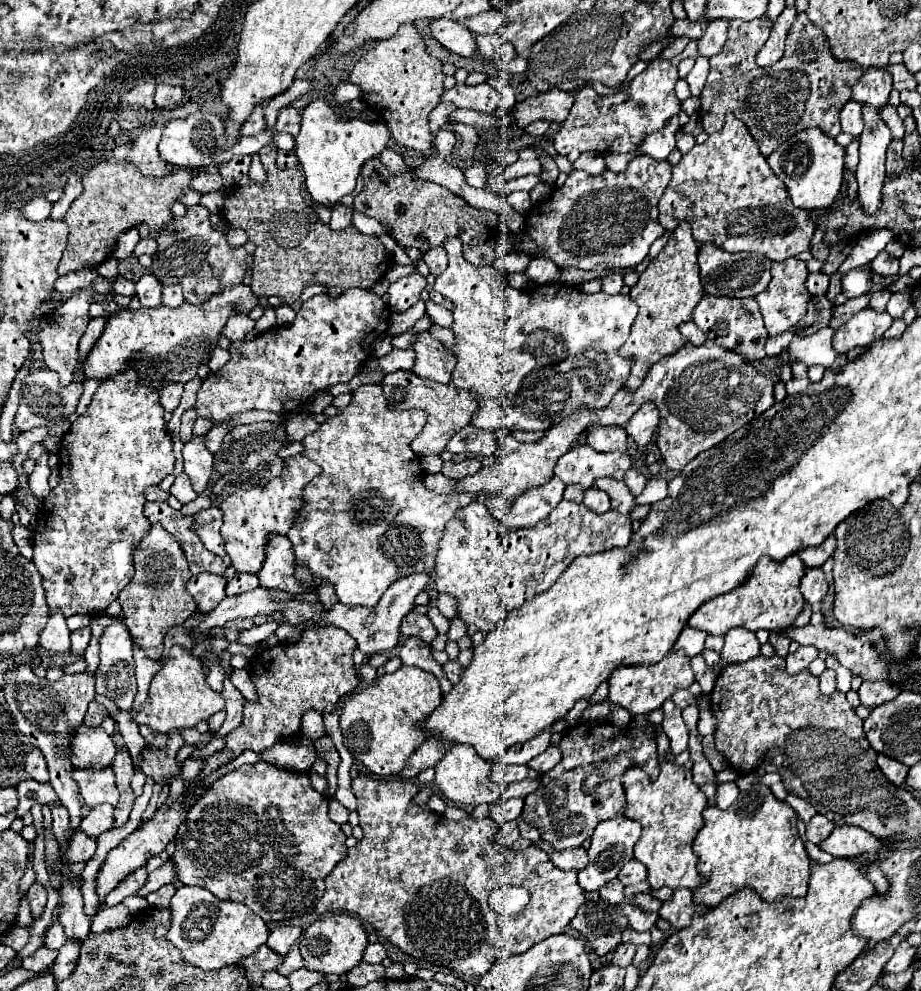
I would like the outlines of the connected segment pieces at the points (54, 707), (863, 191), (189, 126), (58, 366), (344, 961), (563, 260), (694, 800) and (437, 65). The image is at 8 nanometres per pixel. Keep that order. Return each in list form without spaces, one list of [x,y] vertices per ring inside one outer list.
[[[14,664],[14,668],[8,670],[6,676],[4,676],[4,688],[2,690],[4,690],[4,698],[8,702],[8,708],[22,716],[24,726],[34,728],[34,738],[38,738],[36,728],[40,728],[40,742],[32,742],[32,744],[36,748],[40,748],[42,754],[46,756],[48,772],[50,772],[50,784],[54,788],[56,796],[60,798],[60,802],[70,812],[70,826],[68,826],[70,834],[64,842],[60,842],[60,852],[68,850],[70,836],[80,828],[80,822],[82,822],[78,786],[76,786],[76,782],[72,782],[72,776],[70,776],[74,766],[68,762],[68,742],[66,742],[66,738],[70,738],[72,728],[82,724],[84,714],[88,710],[88,702],[92,702],[94,696],[96,696],[94,682],[96,682],[96,676],[88,674],[88,672],[72,674],[72,676],[64,674],[56,682],[48,682],[46,678],[38,678],[32,672],[32,668],[26,666],[26,664]]]
[[[864,106],[864,132],[860,134],[860,164],[856,170],[858,178],[858,200],[868,212],[880,208],[880,192],[884,186],[886,170],[884,156],[892,140],[890,128],[880,118],[880,108]]]
[[[192,114],[186,120],[172,120],[162,134],[162,140],[158,144],[158,152],[160,158],[172,166],[178,168],[194,168],[194,170],[206,170],[206,168],[214,168],[220,166],[224,162],[228,162],[232,156],[236,154],[256,154],[264,144],[274,142],[278,150],[292,150],[294,148],[294,138],[290,134],[278,132],[274,138],[270,138],[270,134],[266,132],[262,136],[262,132],[254,134],[254,136],[238,136],[234,146],[226,146],[226,128],[224,122],[218,116],[212,114]]]
[[[90,286],[80,290],[76,296],[72,296],[68,302],[60,304],[56,308],[54,314],[46,316],[46,318],[40,318],[38,320],[38,330],[36,330],[36,336],[42,344],[42,354],[44,354],[44,362],[50,370],[58,372],[60,376],[60,386],[68,386],[74,378],[74,370],[78,368],[78,340],[80,336],[84,334],[88,322],[90,322],[90,316],[88,316],[88,308],[90,308],[90,296],[88,292],[94,292]]]
[[[330,914],[308,926],[304,940],[300,942],[300,954],[304,958],[306,970],[316,970],[322,974],[346,974],[362,960],[362,952],[368,946],[364,926],[358,918],[346,914]]]
[[[634,156],[634,158],[630,160],[626,172],[620,172],[620,174],[610,172],[610,170],[604,170],[602,174],[592,176],[592,174],[582,172],[582,170],[572,170],[572,172],[568,174],[566,182],[564,182],[560,188],[554,188],[554,190],[552,190],[552,196],[550,196],[548,200],[542,202],[540,206],[534,206],[534,208],[530,210],[530,214],[526,216],[526,232],[528,232],[530,240],[534,240],[534,244],[536,244],[536,256],[552,260],[560,270],[564,270],[564,268],[582,268],[582,270],[590,272],[590,270],[598,270],[598,268],[634,268],[634,266],[638,266],[638,264],[648,256],[648,250],[650,250],[652,242],[654,242],[656,238],[660,238],[660,236],[666,232],[666,230],[660,226],[660,222],[658,222],[658,200],[660,200],[660,196],[664,194],[664,190],[666,190],[670,178],[672,178],[672,164],[668,164],[666,160],[654,160],[654,158],[650,158],[650,156]]]
[[[660,756],[660,776],[654,782],[638,766],[630,766],[622,784],[626,792],[624,816],[642,824],[642,836],[634,846],[634,858],[648,868],[652,890],[668,886],[672,890],[688,888],[694,892],[704,884],[704,878],[698,872],[698,858],[692,852],[692,842],[702,828],[702,812],[708,800],[692,782],[692,772]]]
[[[414,24],[400,28],[390,40],[370,42],[354,66],[352,80],[360,86],[362,100],[382,112],[382,118],[398,144],[424,154],[432,152],[428,114],[440,104],[440,96],[444,94],[444,74],[442,62],[426,52],[426,44]]]

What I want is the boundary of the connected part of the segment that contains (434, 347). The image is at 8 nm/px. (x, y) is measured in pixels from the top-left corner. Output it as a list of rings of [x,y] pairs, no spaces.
[[[422,332],[412,348],[416,352],[416,364],[412,368],[414,374],[442,384],[452,380],[452,370],[458,362],[452,350],[444,350],[444,344],[434,340],[428,332]]]

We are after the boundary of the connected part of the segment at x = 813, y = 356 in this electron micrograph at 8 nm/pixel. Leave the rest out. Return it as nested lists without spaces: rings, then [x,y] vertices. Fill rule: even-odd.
[[[822,328],[818,334],[814,336],[798,336],[792,340],[792,344],[788,346],[790,350],[790,360],[798,358],[802,360],[806,366],[812,364],[820,364],[824,368],[840,368],[844,362],[854,360],[858,354],[862,354],[866,348],[856,348],[850,350],[848,354],[838,354],[832,346],[832,328]]]

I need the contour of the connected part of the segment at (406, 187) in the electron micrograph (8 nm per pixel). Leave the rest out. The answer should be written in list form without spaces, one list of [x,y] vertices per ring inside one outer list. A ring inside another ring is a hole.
[[[372,158],[368,162],[364,162],[362,166],[362,176],[364,176],[364,190],[360,194],[354,196],[354,210],[366,216],[376,218],[378,222],[382,222],[384,230],[388,236],[392,236],[400,246],[414,246],[420,252],[430,250],[432,246],[440,246],[444,244],[446,238],[456,236],[462,240],[464,244],[464,258],[468,262],[472,262],[474,266],[488,266],[495,260],[494,245],[498,239],[505,239],[510,231],[508,227],[504,228],[498,220],[498,216],[492,210],[480,210],[470,206],[468,202],[464,202],[464,198],[456,196],[454,192],[450,192],[448,188],[436,184],[436,182],[428,182],[428,180],[412,180],[410,170],[404,176],[392,176],[384,164],[380,162],[380,158]],[[494,228],[498,228],[501,233],[499,237],[494,237]]]

